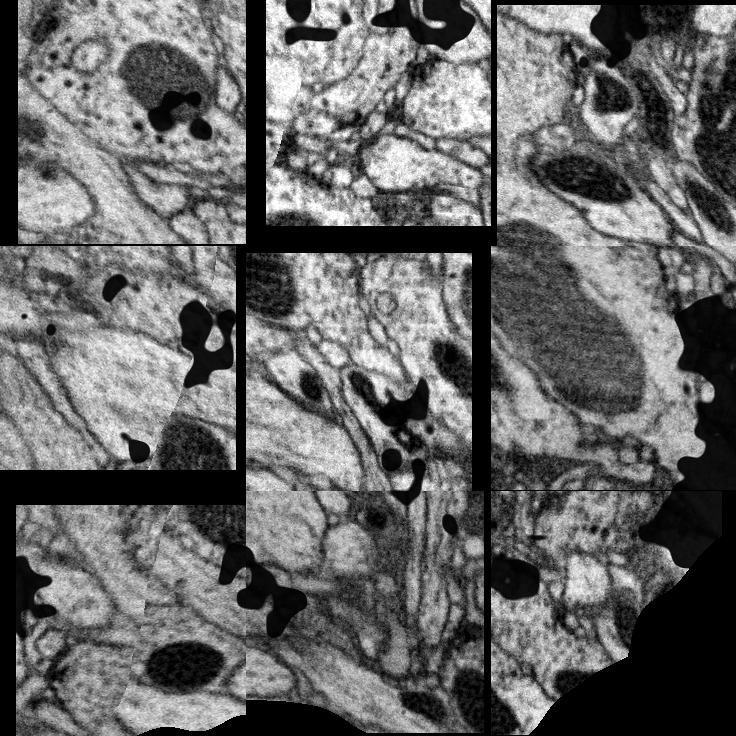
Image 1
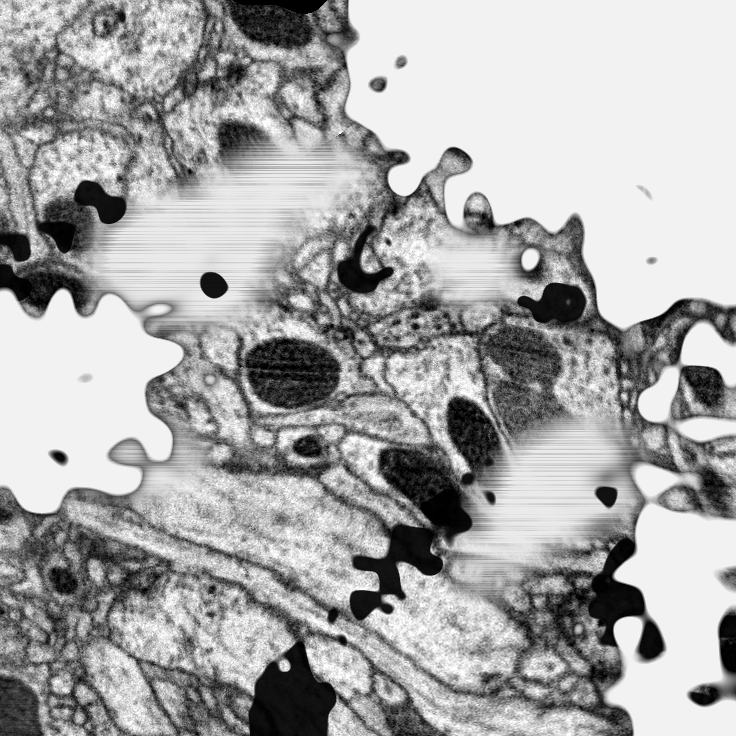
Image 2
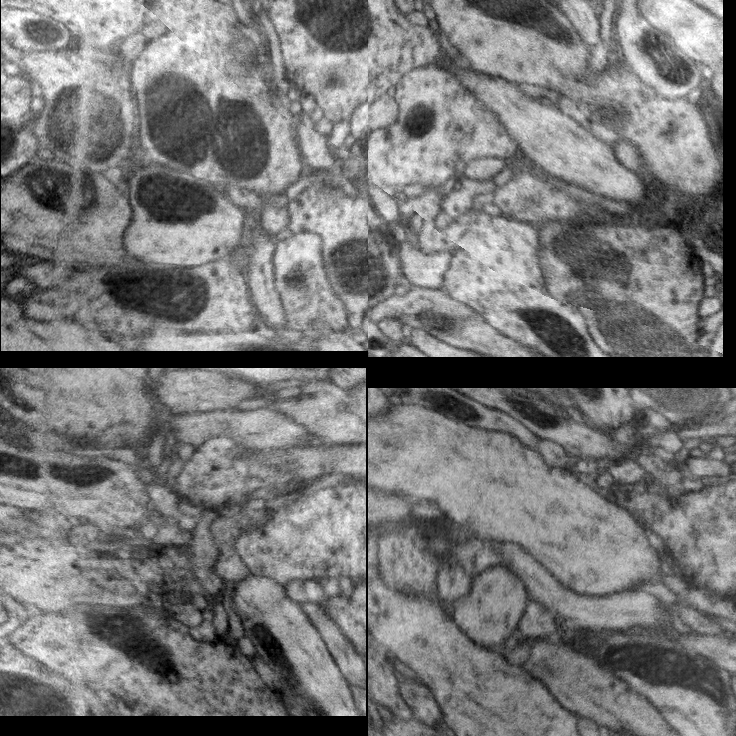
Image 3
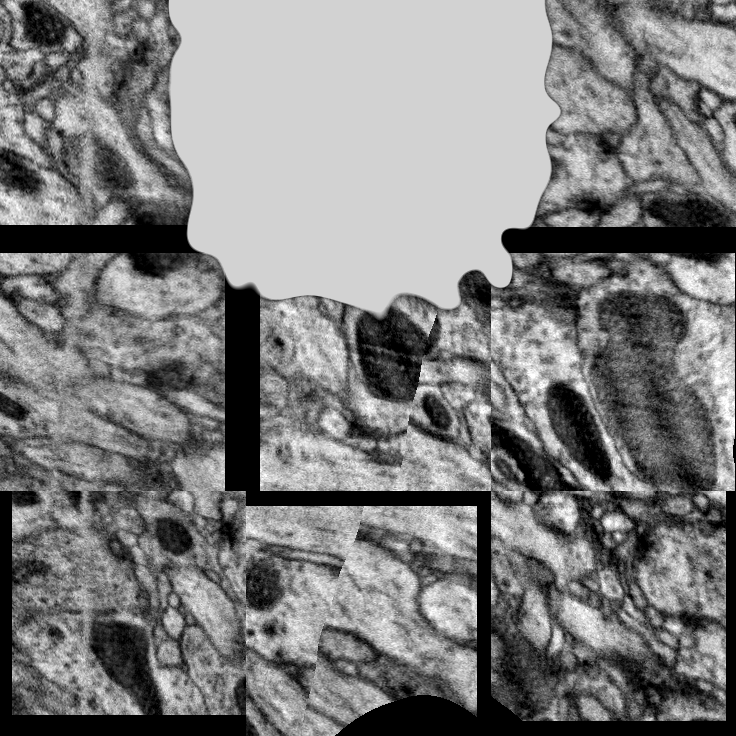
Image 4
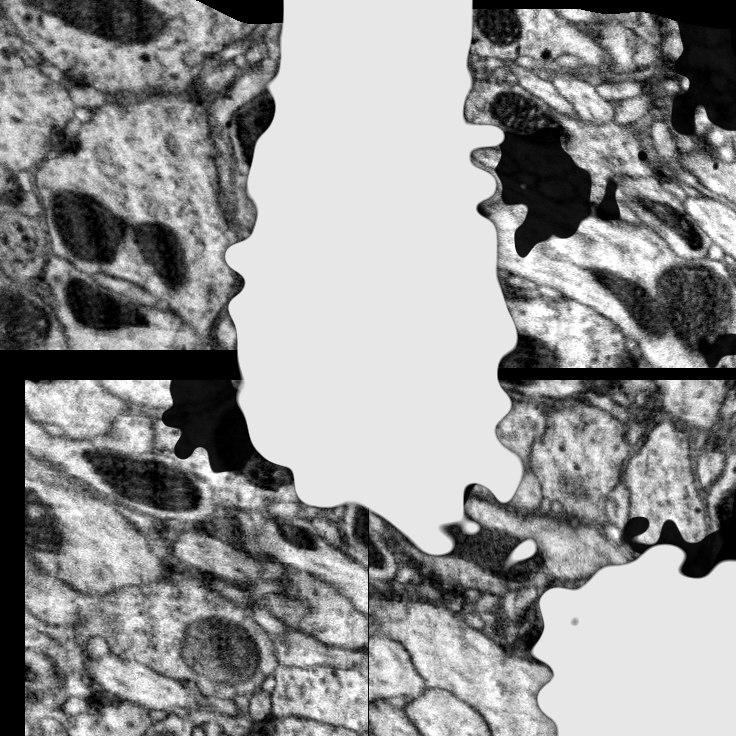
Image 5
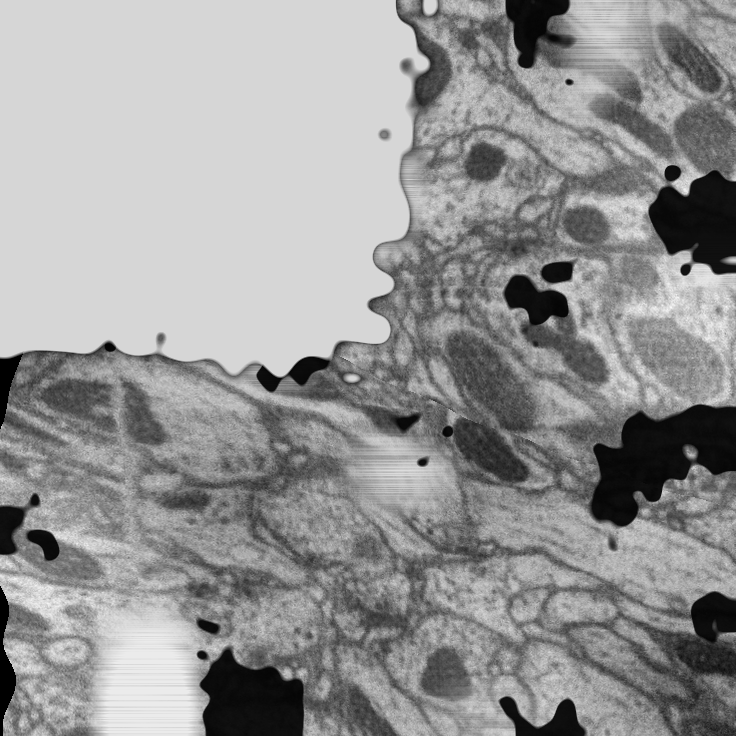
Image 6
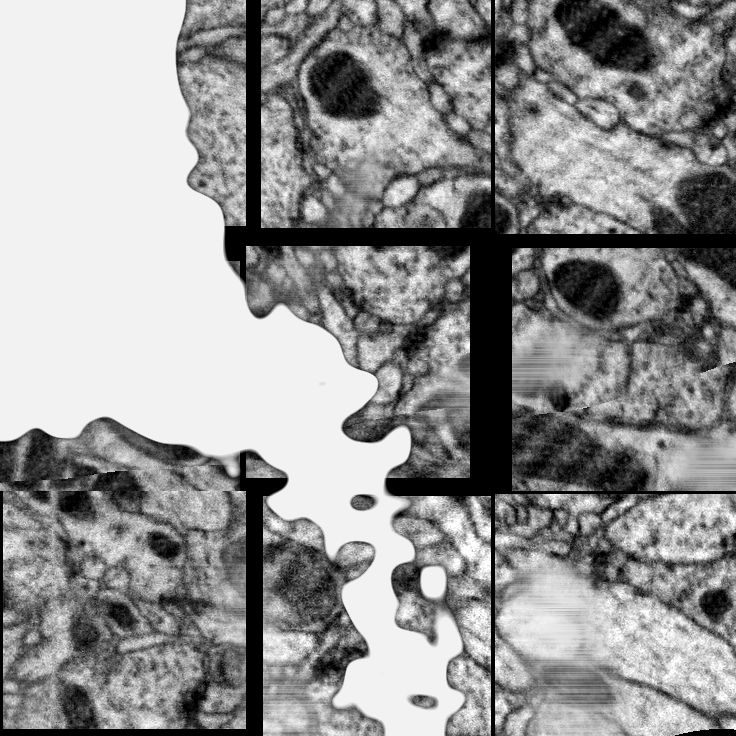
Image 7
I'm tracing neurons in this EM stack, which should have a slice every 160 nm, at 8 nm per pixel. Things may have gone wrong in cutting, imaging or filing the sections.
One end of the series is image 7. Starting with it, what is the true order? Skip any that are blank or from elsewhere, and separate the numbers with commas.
7, 5, 6, 3, 2, 4, 1

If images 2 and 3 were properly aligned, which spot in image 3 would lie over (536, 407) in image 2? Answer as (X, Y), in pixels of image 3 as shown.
(601, 304)

